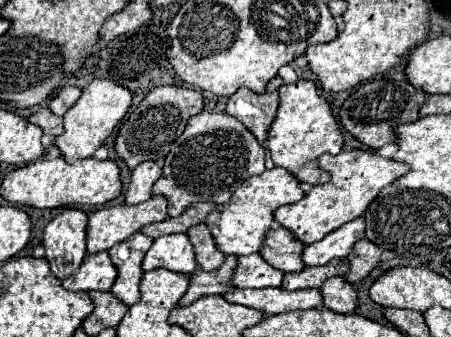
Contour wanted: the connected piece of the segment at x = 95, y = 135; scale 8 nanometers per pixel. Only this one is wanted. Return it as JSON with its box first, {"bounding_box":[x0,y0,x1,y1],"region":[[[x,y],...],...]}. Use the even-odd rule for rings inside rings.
{"bounding_box":[55,80,131,162],"region":[[[93,80],[83,90],[81,98],[65,112],[63,126],[65,132],[55,138],[55,146],[61,150],[61,156],[65,162],[77,162],[83,158],[93,156],[93,152],[107,140],[107,136],[113,132],[113,128],[119,124],[119,120],[125,116],[125,112],[131,106],[131,92],[111,80]]]}

